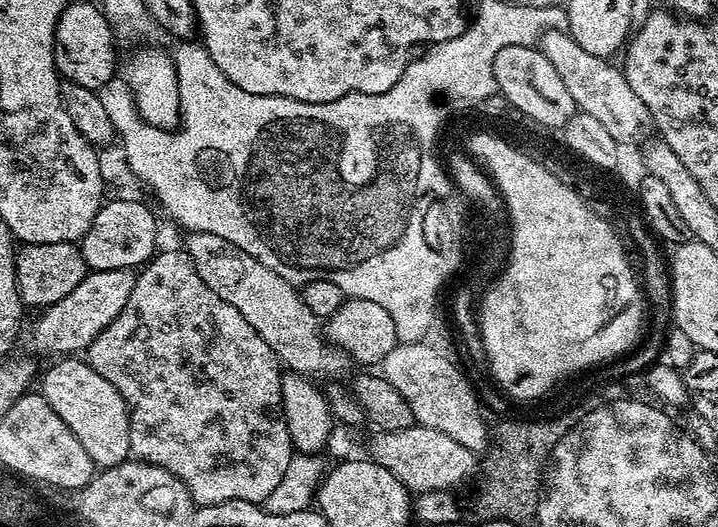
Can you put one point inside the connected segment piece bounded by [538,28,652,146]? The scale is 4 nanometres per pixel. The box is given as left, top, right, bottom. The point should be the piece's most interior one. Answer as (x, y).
(599, 89)

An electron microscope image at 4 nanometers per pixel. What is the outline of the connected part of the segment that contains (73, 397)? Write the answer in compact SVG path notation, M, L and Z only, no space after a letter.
M60 358L53 364L56 365L44 376L42 395L54 410L54 414L58 414L58 418L62 418L66 426L70 426L74 438L82 442L93 465L103 470L129 459L132 447L128 407L122 394L118 394L118 390L114 390L114 386L110 386L110 382L102 378L102 374L95 372L88 365L87 359Z

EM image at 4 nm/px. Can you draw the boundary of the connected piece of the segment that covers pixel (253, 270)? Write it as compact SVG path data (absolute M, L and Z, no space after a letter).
M188 232L186 235L186 245L184 250L193 262L198 272L199 278L209 286L210 290L224 302L230 303L239 313L246 318L246 322L257 330L259 337L281 360L281 363L289 370L302 373L307 376L328 376L324 378L336 378L336 376L350 367L347 355L340 349L333 348L326 344L322 333L319 317L314 315L305 302L299 296L297 287L283 275L274 274L269 267L263 266L253 255L246 254L244 250L239 250L232 242L209 232Z

